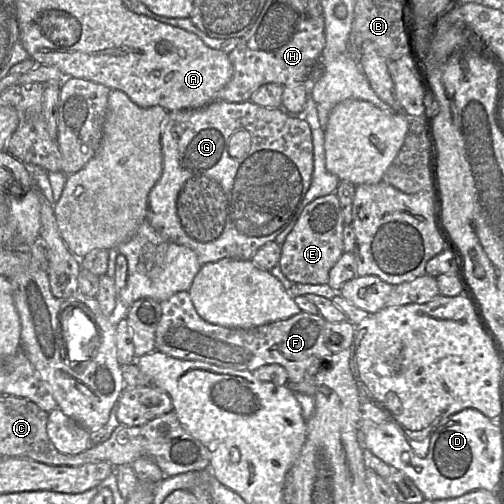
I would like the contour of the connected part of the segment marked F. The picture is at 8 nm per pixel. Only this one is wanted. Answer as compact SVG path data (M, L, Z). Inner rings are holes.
M188 291L178 292L168 300L160 302L160 305L162 316L156 329L155 351L180 360L200 361L224 369L248 372L253 372L264 365L277 364L286 370L289 382L299 383L307 377L315 376L324 359L333 354L325 346L325 320L320 314L312 315L301 311L286 320L276 321L252 329L234 329L214 325L203 320L196 312Z

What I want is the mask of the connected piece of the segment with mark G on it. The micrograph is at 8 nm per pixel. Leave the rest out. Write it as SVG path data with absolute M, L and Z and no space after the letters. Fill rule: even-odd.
M215 100L198 109L170 111L161 133L163 157L162 174L148 195L146 220L168 241L184 245L193 250L201 265L219 261L223 258L250 260L253 254L266 243L273 241L291 222L295 211L309 189L313 173L313 143L310 126L301 116L289 114L284 109L259 106L250 100L228 102ZM238 130L246 130L251 135L251 146L242 158L232 158L228 145L231 136Z

